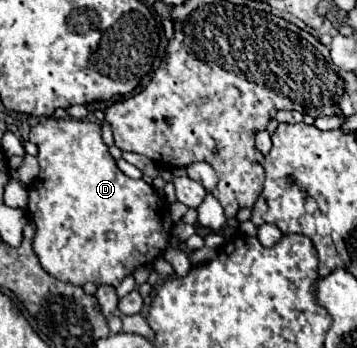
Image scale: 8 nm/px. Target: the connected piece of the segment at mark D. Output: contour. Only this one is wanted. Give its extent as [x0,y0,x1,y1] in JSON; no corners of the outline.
[27,116,173,286]

